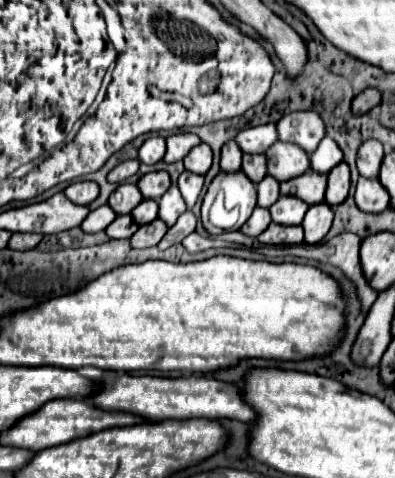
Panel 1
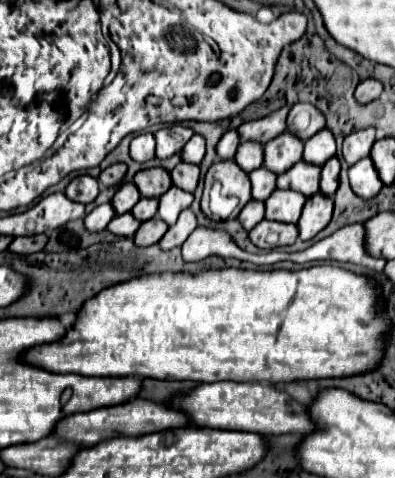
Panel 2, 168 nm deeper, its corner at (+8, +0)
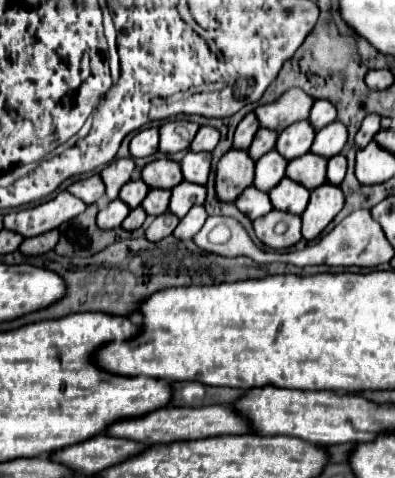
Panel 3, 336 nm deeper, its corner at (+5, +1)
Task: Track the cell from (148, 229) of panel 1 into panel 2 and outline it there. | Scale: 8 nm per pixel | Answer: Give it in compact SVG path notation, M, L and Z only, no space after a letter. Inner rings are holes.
M152 217L150 221L144 221L144 223L140 225L140 229L136 231L134 241L136 241L138 247L148 247L148 245L158 243L160 237L164 237L166 231L168 231L168 225L166 225L162 219Z

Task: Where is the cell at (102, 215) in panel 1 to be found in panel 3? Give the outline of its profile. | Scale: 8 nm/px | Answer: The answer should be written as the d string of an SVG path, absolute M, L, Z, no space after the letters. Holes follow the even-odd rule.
M113 200L105 210L101 210L97 214L97 226L101 230L111 230L111 228L117 228L121 226L121 222L127 218L129 214L129 208L125 202L121 200Z

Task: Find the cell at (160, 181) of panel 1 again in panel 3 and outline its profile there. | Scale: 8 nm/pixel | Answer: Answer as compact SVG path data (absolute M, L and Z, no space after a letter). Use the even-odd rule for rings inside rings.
M159 158L149 162L143 168L143 182L149 188L161 188L161 190L171 190L183 180L183 174L179 170L179 164L169 158Z

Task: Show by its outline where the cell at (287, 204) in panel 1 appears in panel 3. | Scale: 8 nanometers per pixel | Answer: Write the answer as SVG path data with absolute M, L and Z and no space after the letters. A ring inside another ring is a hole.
M283 178L279 186L275 186L271 192L271 204L275 210L303 214L309 202L309 190L305 186L299 186L299 182L291 178Z

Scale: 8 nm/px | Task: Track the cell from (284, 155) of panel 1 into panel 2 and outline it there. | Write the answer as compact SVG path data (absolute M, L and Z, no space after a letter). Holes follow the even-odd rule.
M278 135L278 139L264 145L264 167L276 175L288 171L302 159L302 147L304 143L296 135Z

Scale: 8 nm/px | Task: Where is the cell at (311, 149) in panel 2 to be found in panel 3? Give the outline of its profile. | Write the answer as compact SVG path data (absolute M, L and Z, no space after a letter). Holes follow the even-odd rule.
M335 120L335 122L327 124L325 128L317 130L311 152L319 154L323 158L331 158L343 150L345 142L347 142L347 128L345 128L345 124Z

